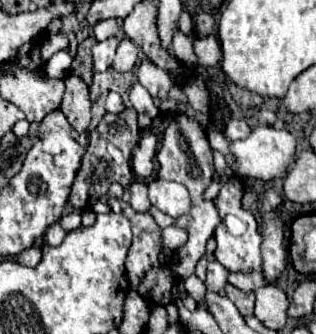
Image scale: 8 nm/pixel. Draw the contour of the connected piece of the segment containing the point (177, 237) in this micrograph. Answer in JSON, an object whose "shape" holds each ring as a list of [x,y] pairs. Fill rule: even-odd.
{"shape":[[[176,225],[162,229],[162,245],[164,245],[164,247],[168,247],[168,249],[174,251],[174,249],[182,247],[184,243],[186,243],[186,231],[178,229]]]}

